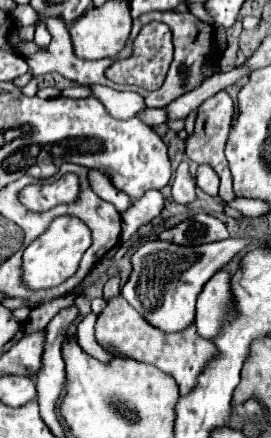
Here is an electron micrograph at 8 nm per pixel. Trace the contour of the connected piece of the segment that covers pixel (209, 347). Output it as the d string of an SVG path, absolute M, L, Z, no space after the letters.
M121 294L107 300L107 306L99 314L97 324L95 324L95 340L111 356L125 356L125 358L133 358L137 362L153 364L161 372L173 376L179 386L181 396L189 394L195 388L201 372L207 368L207 364L215 356L219 356L217 346L211 340L201 338L195 330L195 324L187 326L183 332L167 334L167 332L151 326L147 320L143 320L143 316L139 312L135 312L135 308L131 304L127 304L127 300Z

